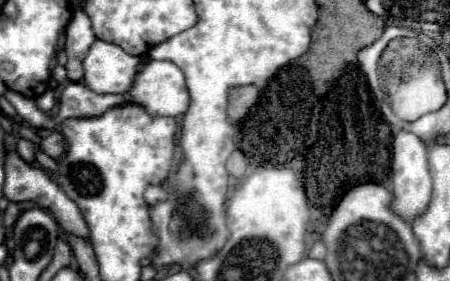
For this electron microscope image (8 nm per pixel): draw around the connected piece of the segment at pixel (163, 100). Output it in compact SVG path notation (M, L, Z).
M148 60L146 66L138 72L136 84L130 90L130 96L134 102L146 106L146 112L154 118L156 116L180 116L186 112L186 106L190 102L182 70L174 62L168 62L168 60Z

